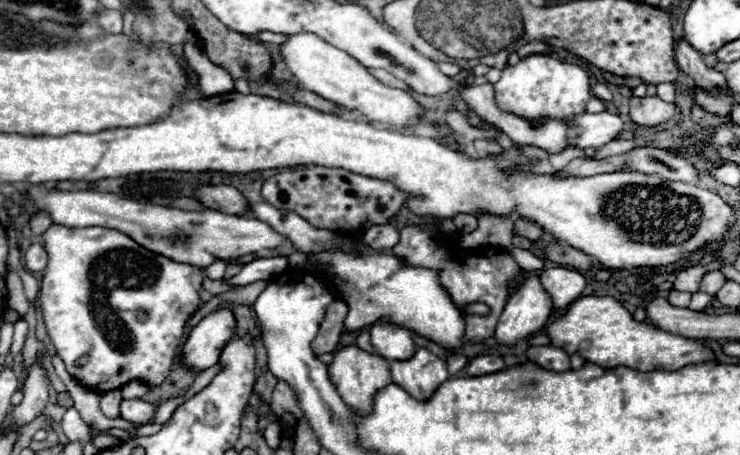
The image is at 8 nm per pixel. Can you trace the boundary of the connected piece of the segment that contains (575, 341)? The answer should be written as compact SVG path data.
M582 296L564 314L554 320L546 334L552 344L564 348L568 354L578 352L584 360L602 368L628 366L640 372L648 370L680 370L688 364L716 362L716 354L698 340L690 340L666 332L650 322L638 322L634 316L612 296Z

